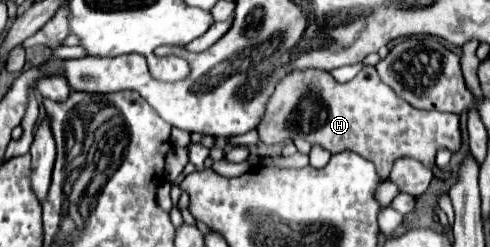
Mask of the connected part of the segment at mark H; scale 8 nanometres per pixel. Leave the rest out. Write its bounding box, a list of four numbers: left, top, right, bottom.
[258,66,462,180]

